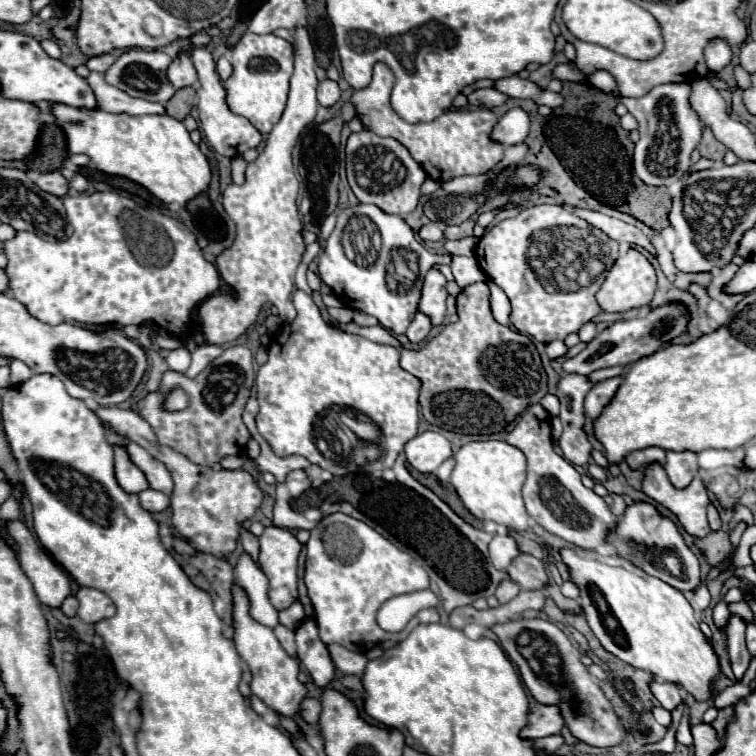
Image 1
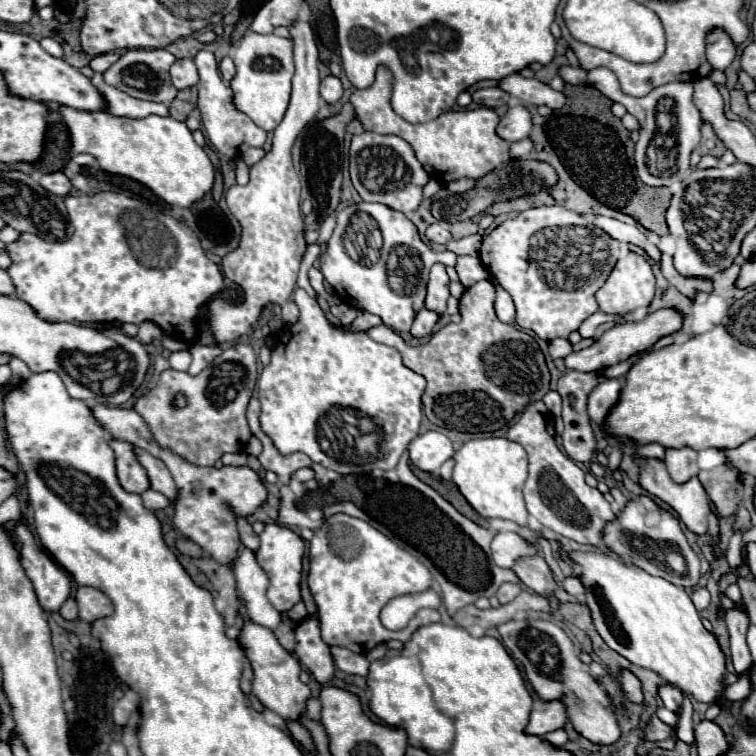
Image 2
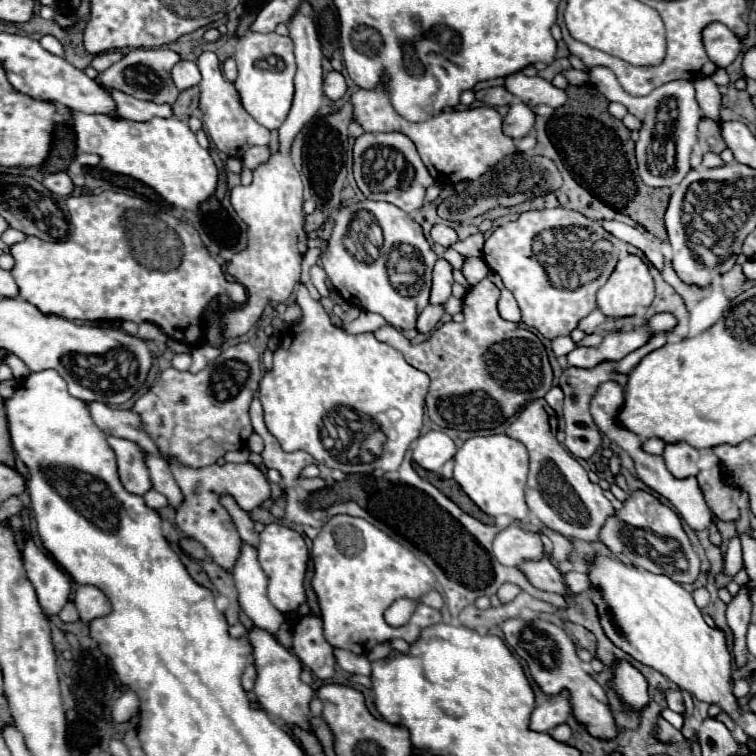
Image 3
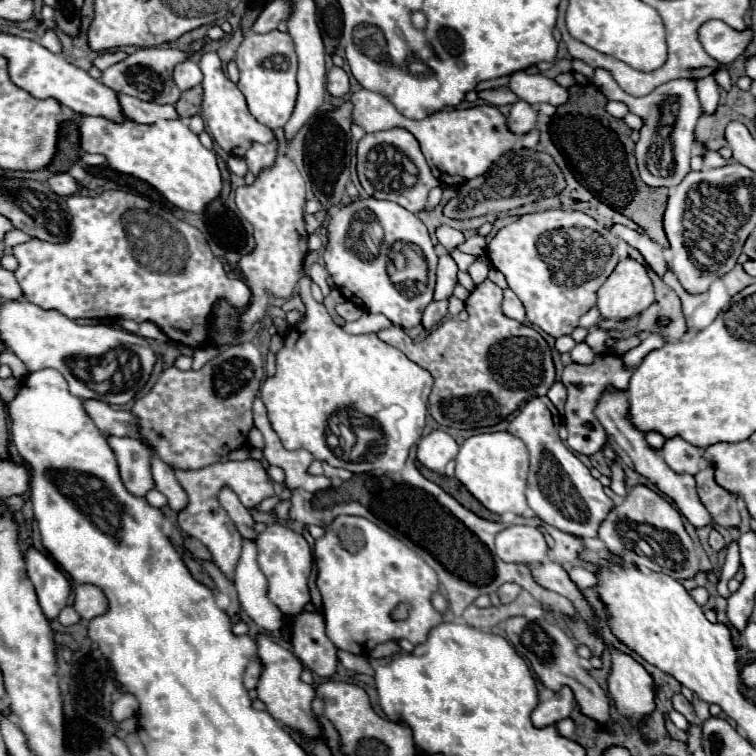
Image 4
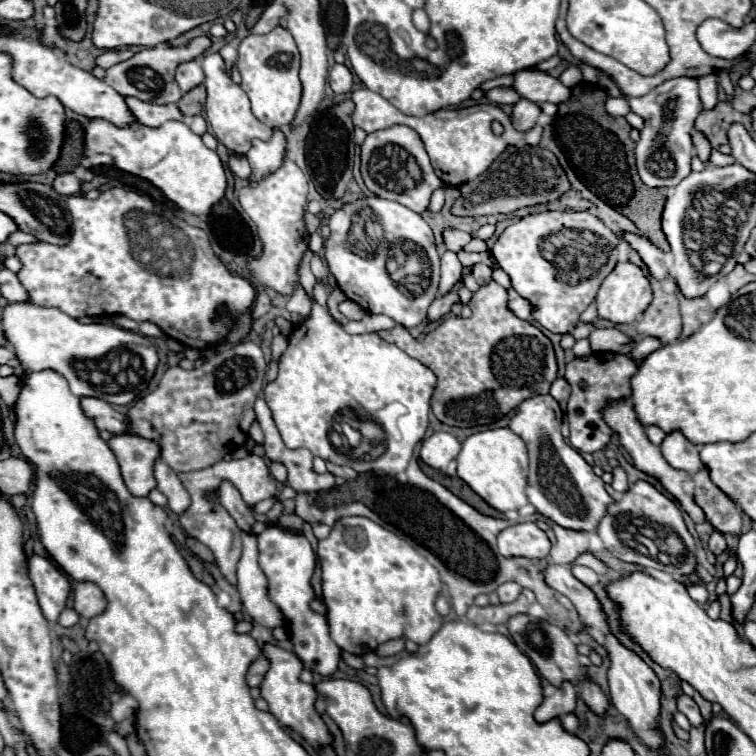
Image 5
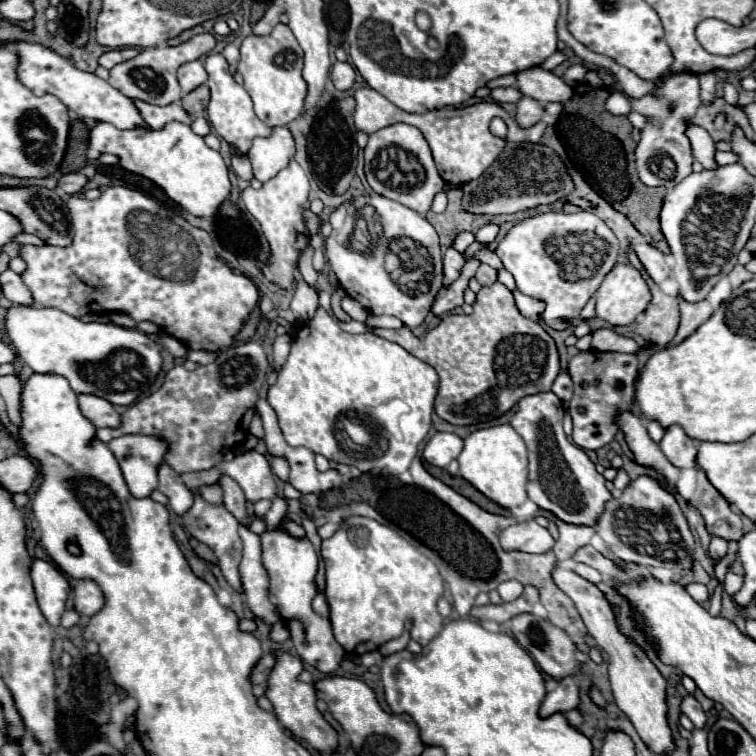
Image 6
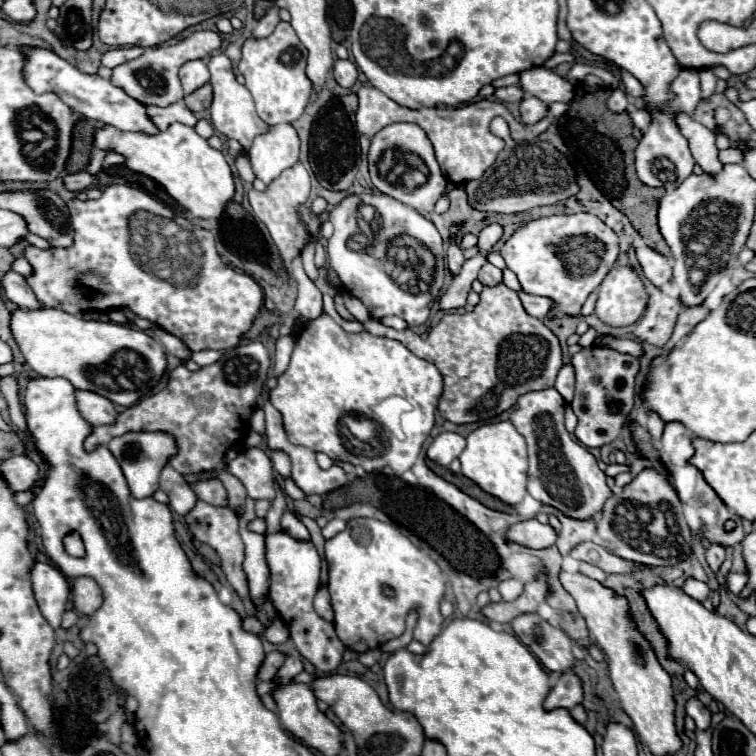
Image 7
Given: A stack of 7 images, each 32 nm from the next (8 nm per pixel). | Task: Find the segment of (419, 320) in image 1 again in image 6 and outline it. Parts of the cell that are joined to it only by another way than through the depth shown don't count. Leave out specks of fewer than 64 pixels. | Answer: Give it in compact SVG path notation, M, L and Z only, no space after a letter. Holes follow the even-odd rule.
M478 260L466 262L466 266L462 268L460 278L458 278L458 280L448 288L448 290L438 292L438 296L436 296L434 304L432 304L432 310L430 310L434 316L442 316L442 314L454 310L456 306L462 306L462 304L464 304L462 294L464 294L464 290L468 288L468 280L474 276L474 272L476 272L478 266L480 266Z

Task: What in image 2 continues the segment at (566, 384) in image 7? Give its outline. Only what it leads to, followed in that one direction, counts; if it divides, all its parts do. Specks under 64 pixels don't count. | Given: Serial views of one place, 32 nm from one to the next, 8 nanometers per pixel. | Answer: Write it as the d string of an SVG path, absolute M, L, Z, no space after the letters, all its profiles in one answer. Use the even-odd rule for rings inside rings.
M548 392L544 398L542 398L542 402L546 404L546 408L550 410L550 412L554 412L556 416L560 416L560 408L562 408L562 398L560 398L560 394L558 392Z

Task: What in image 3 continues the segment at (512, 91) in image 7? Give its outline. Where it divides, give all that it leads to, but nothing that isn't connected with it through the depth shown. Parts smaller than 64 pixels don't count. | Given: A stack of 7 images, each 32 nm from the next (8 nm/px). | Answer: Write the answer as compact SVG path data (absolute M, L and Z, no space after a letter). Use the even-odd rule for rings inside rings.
M486 88L486 90L476 92L476 100L480 100L486 106L496 108L496 106L510 104L514 100L514 96L506 88Z

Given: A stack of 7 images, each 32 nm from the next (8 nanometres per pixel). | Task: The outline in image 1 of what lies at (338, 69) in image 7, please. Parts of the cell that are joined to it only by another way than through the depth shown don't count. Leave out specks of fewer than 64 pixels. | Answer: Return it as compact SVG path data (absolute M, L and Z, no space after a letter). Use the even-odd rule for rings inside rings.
M322 80L322 82L318 84L318 88L316 88L316 98L318 98L318 104L320 104L320 106L324 106L324 108L332 106L332 104L340 98L340 88L338 88L338 84L332 82L332 80Z

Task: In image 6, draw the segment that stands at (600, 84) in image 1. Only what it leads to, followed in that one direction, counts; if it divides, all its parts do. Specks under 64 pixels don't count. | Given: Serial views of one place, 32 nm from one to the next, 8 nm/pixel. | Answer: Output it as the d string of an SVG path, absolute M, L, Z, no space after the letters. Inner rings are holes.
M676 74L674 78L668 78L668 82L652 90L652 94L646 94L644 98L634 98L630 100L630 104L632 110L640 112L648 120L642 130L642 138L636 146L636 170L640 180L646 186L676 186L692 172L694 156L686 136L686 128L692 116L696 114L698 106L702 104L698 76Z

